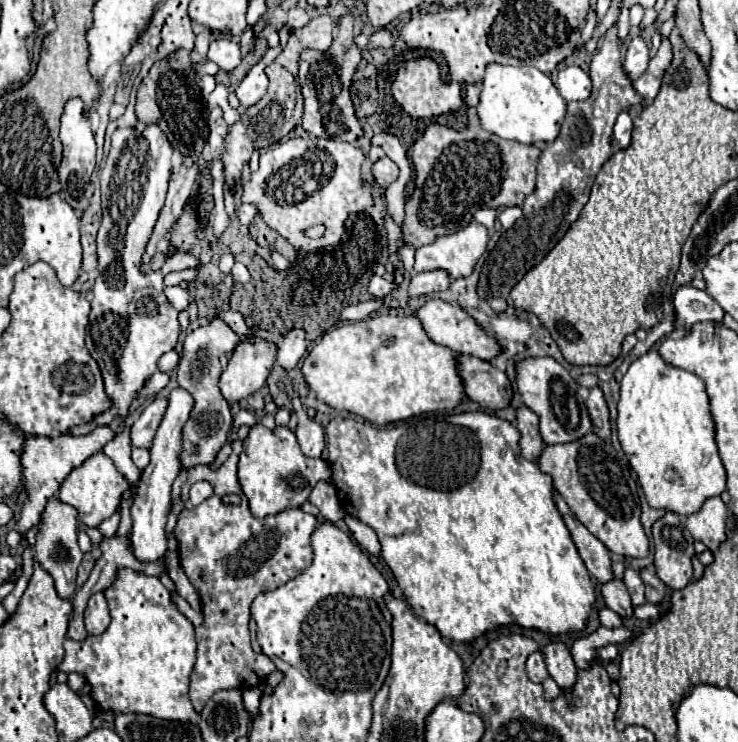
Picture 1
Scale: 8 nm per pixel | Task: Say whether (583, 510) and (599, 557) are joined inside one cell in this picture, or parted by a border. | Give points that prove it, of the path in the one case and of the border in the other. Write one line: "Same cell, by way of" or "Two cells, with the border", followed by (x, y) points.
Two cells, with the border (555, 489), (568, 503), (574, 516), (613, 555)

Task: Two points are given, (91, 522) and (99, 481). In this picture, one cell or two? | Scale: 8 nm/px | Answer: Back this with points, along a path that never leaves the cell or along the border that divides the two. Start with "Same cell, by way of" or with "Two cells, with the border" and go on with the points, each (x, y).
Same cell, by way of (95, 516)

